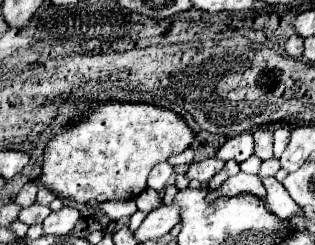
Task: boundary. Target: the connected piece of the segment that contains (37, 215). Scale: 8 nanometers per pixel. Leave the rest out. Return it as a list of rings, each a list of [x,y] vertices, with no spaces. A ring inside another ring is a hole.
[[[32,204],[28,208],[22,208],[20,214],[18,214],[18,220],[22,220],[24,224],[32,226],[32,224],[40,224],[52,210],[48,206],[42,206],[42,204]]]

